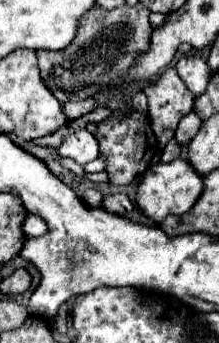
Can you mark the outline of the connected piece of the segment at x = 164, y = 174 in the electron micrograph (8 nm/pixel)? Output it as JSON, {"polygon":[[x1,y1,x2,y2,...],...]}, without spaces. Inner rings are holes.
{"polygon":[[175,159,171,163,157,163,143,173,137,187,135,203,147,217,151,217,155,223,161,223,167,215,187,213,201,193,203,193,203,177,195,173,195,169,191,169,191,165,185,159]]}

